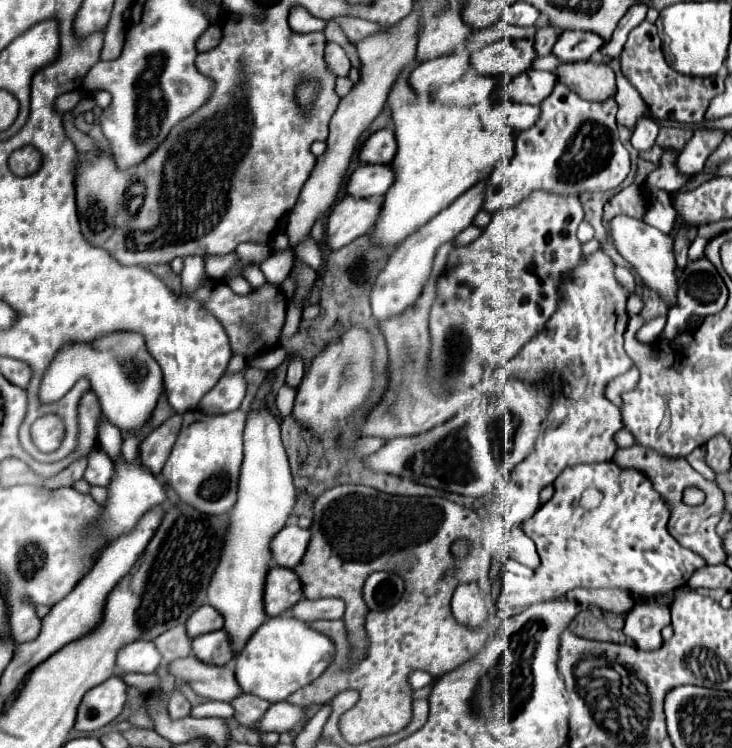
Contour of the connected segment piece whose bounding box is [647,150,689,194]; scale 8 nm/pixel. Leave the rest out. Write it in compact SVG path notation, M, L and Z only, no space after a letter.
M671 150L663 152L663 156L661 156L661 166L659 166L655 172L649 174L647 182L649 182L651 186L657 186L657 188L669 192L669 194L673 194L675 190L679 190L689 178L685 178L685 176L681 176L681 174L677 172L677 168L675 168L675 158L677 158L677 152L671 152Z

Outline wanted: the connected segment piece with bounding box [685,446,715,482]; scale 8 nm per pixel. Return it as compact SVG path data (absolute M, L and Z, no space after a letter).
M701 446L701 448L697 448L697 450L693 450L687 458L685 458L703 478L707 478L707 480L711 480L711 482L715 482L715 472L705 464L705 446Z

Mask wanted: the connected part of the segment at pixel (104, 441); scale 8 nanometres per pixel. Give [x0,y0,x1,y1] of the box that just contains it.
[99,418,123,462]

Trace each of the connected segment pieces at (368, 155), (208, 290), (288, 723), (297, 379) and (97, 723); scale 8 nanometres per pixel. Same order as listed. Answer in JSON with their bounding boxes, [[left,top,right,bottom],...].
[[361,130,397,164],[191,280,287,356],[257,702,305,732],[285,358,305,388],[75,676,127,732]]

